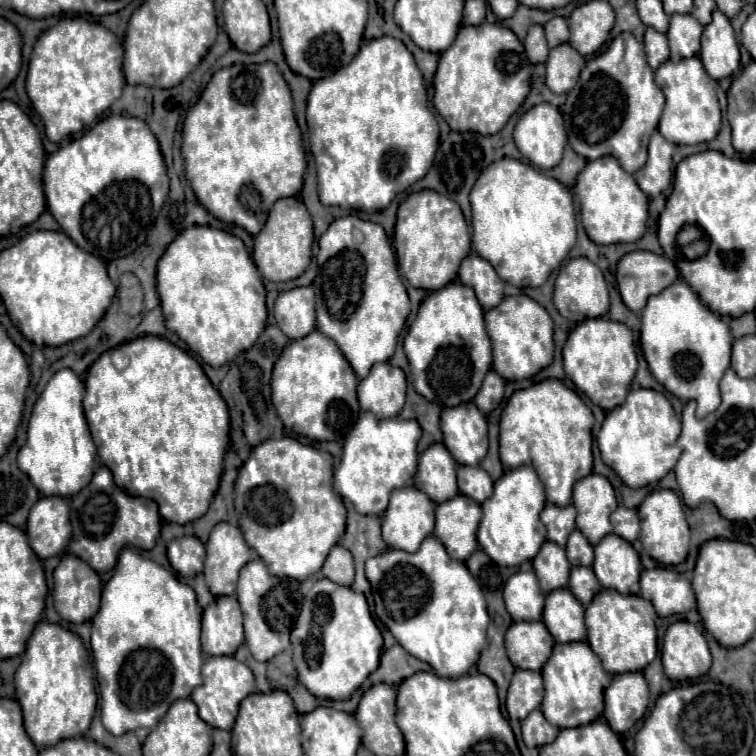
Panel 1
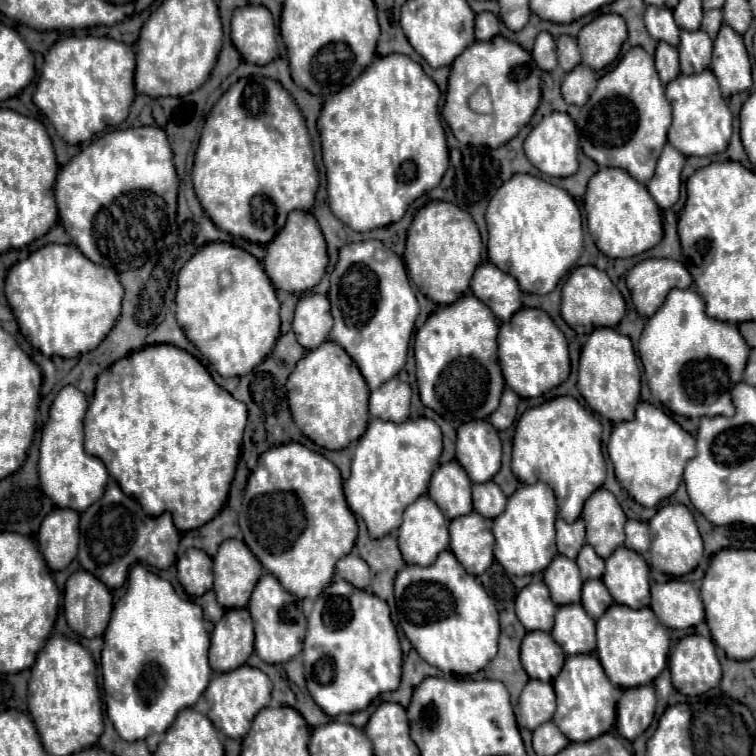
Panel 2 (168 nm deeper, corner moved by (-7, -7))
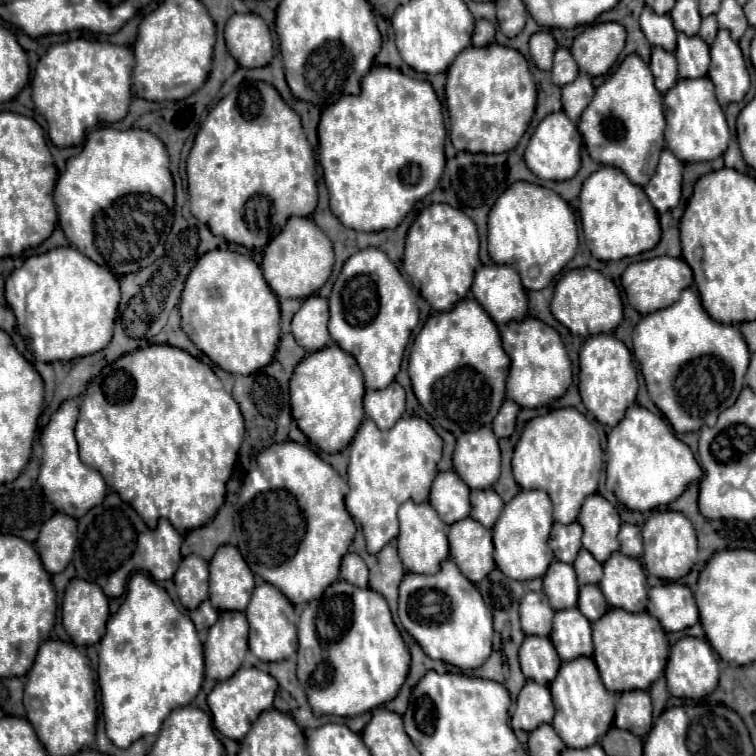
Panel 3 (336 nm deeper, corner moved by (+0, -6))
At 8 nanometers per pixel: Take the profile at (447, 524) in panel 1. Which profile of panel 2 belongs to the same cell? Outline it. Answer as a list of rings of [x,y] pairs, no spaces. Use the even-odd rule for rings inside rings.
[[[477,512],[459,516],[449,524],[451,552],[473,576],[481,576],[493,564],[493,532],[491,520]]]

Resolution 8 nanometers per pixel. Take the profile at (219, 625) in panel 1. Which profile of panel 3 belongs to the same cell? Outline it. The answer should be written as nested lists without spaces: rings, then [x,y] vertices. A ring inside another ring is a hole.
[[[222,611],[210,627],[204,643],[206,677],[214,681],[230,679],[242,665],[248,651],[248,621],[240,611]]]

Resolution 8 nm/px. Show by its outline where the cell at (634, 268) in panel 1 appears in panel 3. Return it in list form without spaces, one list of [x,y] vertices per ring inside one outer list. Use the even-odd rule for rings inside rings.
[[[654,257],[648,261],[638,261],[638,263],[632,263],[622,275],[622,287],[626,291],[628,303],[642,315],[648,315],[652,311],[672,305],[680,297],[680,291],[690,285],[692,285],[692,269],[680,257],[678,259]]]

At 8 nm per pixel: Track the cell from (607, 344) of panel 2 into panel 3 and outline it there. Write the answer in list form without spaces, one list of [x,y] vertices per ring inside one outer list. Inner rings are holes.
[[[600,333],[586,339],[580,349],[580,373],[578,373],[578,391],[586,409],[608,427],[614,427],[624,419],[626,409],[636,401],[638,379],[632,365],[632,355],[622,341],[612,333]]]

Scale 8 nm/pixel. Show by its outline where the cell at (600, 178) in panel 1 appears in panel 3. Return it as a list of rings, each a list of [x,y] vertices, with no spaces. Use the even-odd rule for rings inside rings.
[[[600,167],[582,185],[580,191],[580,219],[586,245],[600,261],[616,261],[650,251],[660,241],[658,213],[648,203],[644,189],[634,185],[620,169]]]

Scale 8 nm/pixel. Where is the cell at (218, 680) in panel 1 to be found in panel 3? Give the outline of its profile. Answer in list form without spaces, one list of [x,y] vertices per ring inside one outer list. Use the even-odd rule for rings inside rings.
[[[240,667],[230,679],[218,681],[216,687],[208,695],[208,707],[212,713],[212,725],[224,735],[234,741],[244,739],[248,733],[248,727],[258,719],[262,711],[272,707],[274,693],[276,693],[276,679],[268,673],[254,669],[254,667]]]

